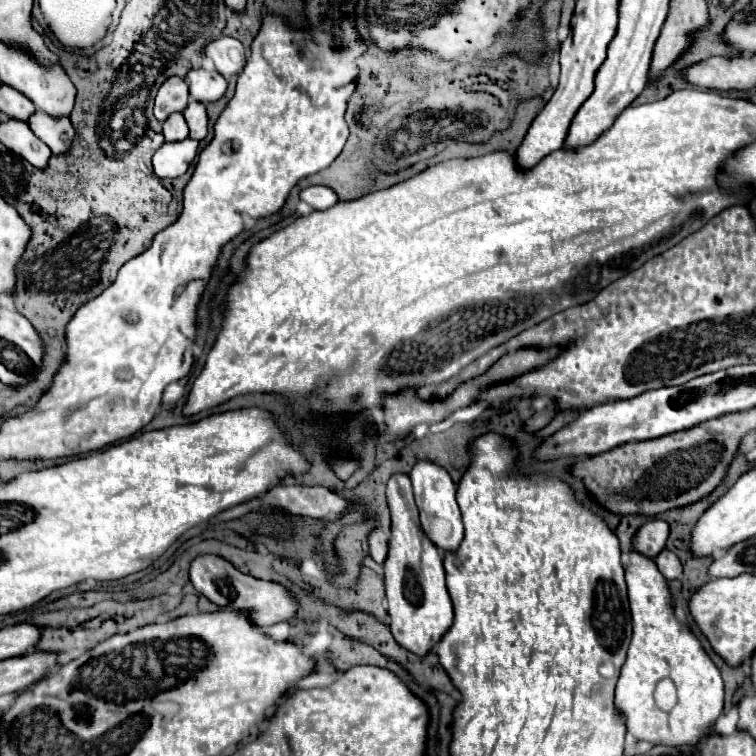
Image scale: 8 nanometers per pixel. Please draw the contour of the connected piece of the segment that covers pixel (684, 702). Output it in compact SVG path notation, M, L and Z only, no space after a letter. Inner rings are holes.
M630 552L630 566L626 570L628 584L628 600L632 610L634 634L628 648L628 658L620 672L616 684L614 706L624 716L624 724L628 734L636 740L650 742L654 746L692 746L698 744L704 736L714 732L714 722L722 714L724 708L724 684L718 668L704 652L698 638L690 632L688 626L680 624L670 608L670 590L666 578L656 568L654 560Z

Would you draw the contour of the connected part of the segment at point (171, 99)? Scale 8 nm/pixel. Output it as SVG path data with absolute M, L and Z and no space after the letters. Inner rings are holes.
M172 76L168 78L158 94L156 94L156 104L154 104L154 116L164 122L170 114L174 112L182 112L188 104L188 84L178 78L178 76Z

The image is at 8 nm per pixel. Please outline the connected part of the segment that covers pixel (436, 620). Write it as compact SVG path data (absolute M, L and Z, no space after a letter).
M394 474L388 480L386 496L392 512L392 540L384 564L390 632L402 648L416 656L426 656L454 622L452 600L444 582L442 554L430 544L420 528L410 478L406 474Z

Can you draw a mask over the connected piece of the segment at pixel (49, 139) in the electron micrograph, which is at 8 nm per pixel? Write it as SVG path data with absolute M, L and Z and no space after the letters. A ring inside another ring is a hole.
M36 110L28 118L28 126L52 150L52 154L66 152L74 140L74 128L66 116L54 118Z

